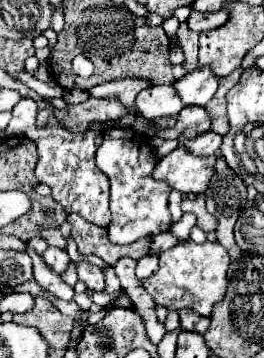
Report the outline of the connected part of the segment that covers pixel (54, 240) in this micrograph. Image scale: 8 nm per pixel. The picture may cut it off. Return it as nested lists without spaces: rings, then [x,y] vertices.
[[[42,229],[42,231],[40,231],[40,237],[42,237],[44,241],[48,241],[48,245],[66,249],[66,241],[64,241],[60,229]]]

